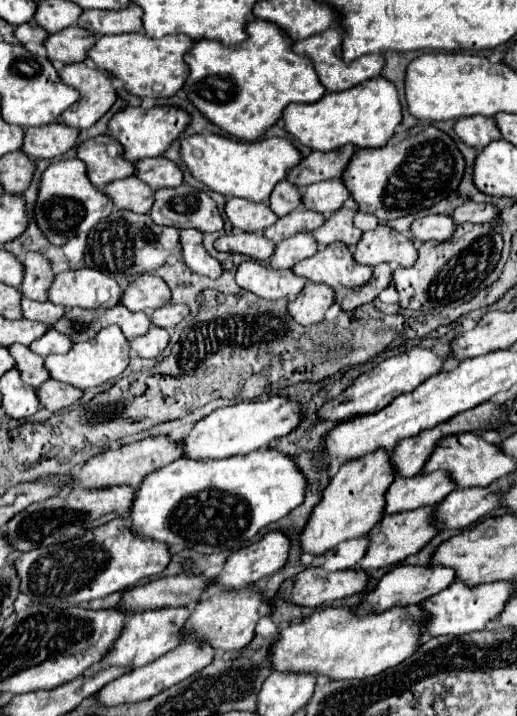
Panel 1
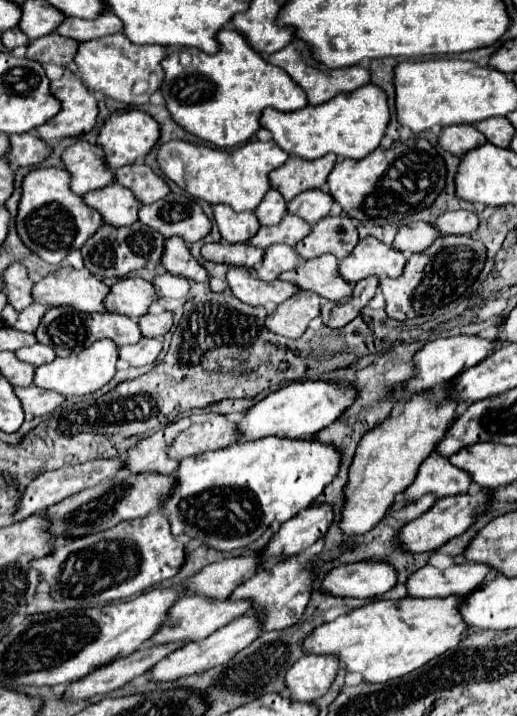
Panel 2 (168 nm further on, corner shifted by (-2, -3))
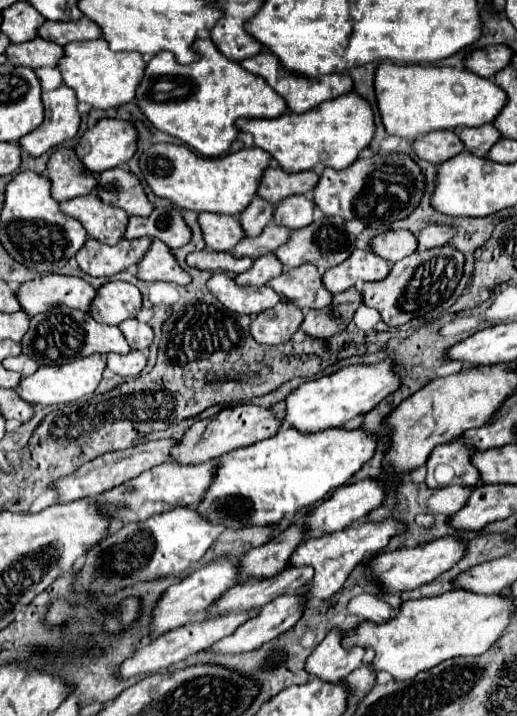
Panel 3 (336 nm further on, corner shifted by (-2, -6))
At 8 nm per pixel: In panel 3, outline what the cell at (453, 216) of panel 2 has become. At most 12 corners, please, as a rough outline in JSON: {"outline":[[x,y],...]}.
{"outline":[[426,226],[418,232],[418,250],[450,242],[454,228]]}

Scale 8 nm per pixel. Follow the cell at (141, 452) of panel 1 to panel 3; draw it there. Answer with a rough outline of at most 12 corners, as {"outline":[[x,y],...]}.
{"outline":[[256,404],[198,420],[178,444],[180,462],[218,460],[272,438],[282,418]]}

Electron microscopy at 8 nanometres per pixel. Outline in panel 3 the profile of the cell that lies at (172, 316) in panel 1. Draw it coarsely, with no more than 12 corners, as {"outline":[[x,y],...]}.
{"outline":[[136,318],[118,328],[132,350],[144,352],[154,338],[152,328]]}

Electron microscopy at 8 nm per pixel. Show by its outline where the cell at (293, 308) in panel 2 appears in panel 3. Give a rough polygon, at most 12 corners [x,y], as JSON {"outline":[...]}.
{"outline":[[278,302],[252,320],[250,334],[260,344],[284,344],[304,316]]}

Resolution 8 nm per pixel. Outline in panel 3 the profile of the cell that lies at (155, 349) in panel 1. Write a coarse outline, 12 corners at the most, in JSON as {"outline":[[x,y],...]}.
{"outline":[[144,352],[108,354],[106,368],[118,376],[138,376]]}

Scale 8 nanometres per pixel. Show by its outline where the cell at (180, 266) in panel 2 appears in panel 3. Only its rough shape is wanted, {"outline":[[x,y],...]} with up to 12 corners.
{"outline":[[152,240],[138,262],[144,282],[190,284],[168,246]]}

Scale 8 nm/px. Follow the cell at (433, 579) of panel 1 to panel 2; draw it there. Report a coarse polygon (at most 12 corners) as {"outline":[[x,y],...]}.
{"outline":[[428,563],[408,577],[408,597],[464,597],[492,569]]}

